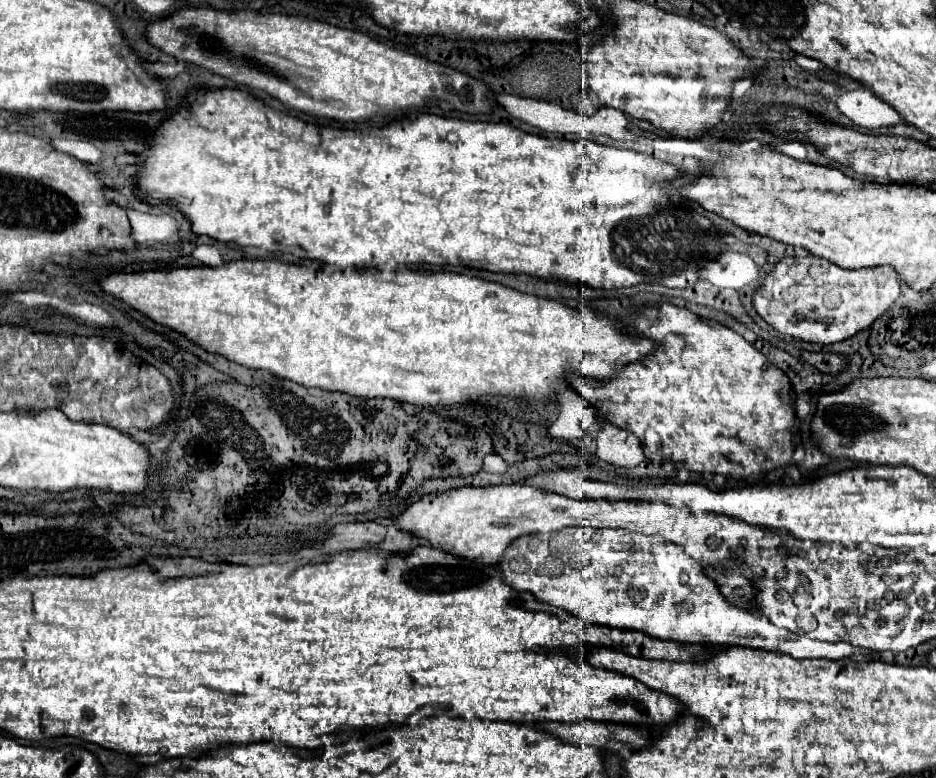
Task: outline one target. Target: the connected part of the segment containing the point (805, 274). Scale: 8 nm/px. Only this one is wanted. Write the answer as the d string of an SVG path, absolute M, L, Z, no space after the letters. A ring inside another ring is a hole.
M815 256L781 260L771 268L761 288L753 294L755 310L763 316L763 320L769 326L773 326L777 332L783 332L787 336L815 344L835 344L851 338L861 330L867 330L881 314L885 314L895 304L895 300L897 300L897 276L893 268L877 266L877 268L861 268L861 270L843 270Z

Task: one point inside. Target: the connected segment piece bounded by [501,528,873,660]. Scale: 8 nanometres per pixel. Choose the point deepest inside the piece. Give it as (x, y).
(611, 577)

